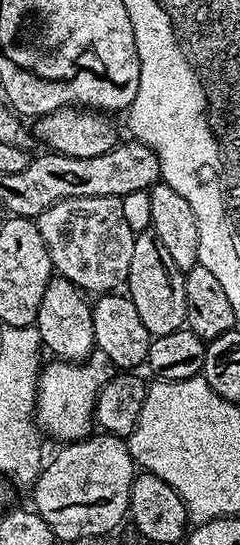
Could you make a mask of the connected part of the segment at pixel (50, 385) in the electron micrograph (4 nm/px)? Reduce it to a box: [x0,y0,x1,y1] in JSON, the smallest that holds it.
[38,349,112,443]

